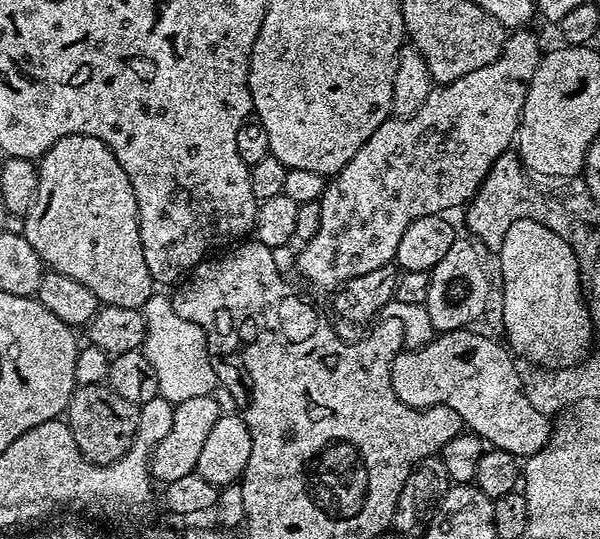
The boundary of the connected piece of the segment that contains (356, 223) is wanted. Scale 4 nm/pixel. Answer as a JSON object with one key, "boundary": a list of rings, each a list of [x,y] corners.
{"boundary":[[[529,27],[511,31],[507,35],[506,44],[502,47],[501,54],[488,66],[480,66],[480,70],[472,70],[472,74],[464,74],[464,78],[456,78],[456,82],[431,87],[428,98],[424,98],[424,104],[420,106],[420,110],[416,110],[411,116],[399,116],[385,120],[376,130],[376,134],[372,134],[372,138],[368,138],[368,142],[364,142],[364,146],[360,146],[360,150],[356,150],[352,162],[348,162],[348,166],[344,166],[333,176],[322,192],[322,199],[318,201],[320,226],[316,230],[316,234],[312,234],[312,238],[299,247],[302,249],[298,252],[298,272],[308,283],[315,284],[318,288],[337,290],[344,282],[358,278],[360,274],[368,274],[371,270],[380,270],[380,266],[385,264],[394,264],[394,255],[396,254],[396,246],[400,246],[400,237],[403,236],[404,230],[408,230],[408,226],[412,222],[416,222],[416,218],[441,216],[449,213],[449,208],[459,207],[461,209],[470,203],[489,171],[492,170],[493,163],[508,151],[518,135],[518,123],[524,110],[524,98],[528,94],[532,74],[536,74],[536,66],[542,61],[544,55],[544,48],[538,45],[537,34],[530,31]]]}

